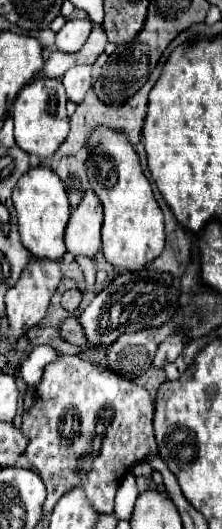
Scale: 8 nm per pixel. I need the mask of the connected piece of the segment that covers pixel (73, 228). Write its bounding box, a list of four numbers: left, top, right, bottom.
[65,187,103,255]

